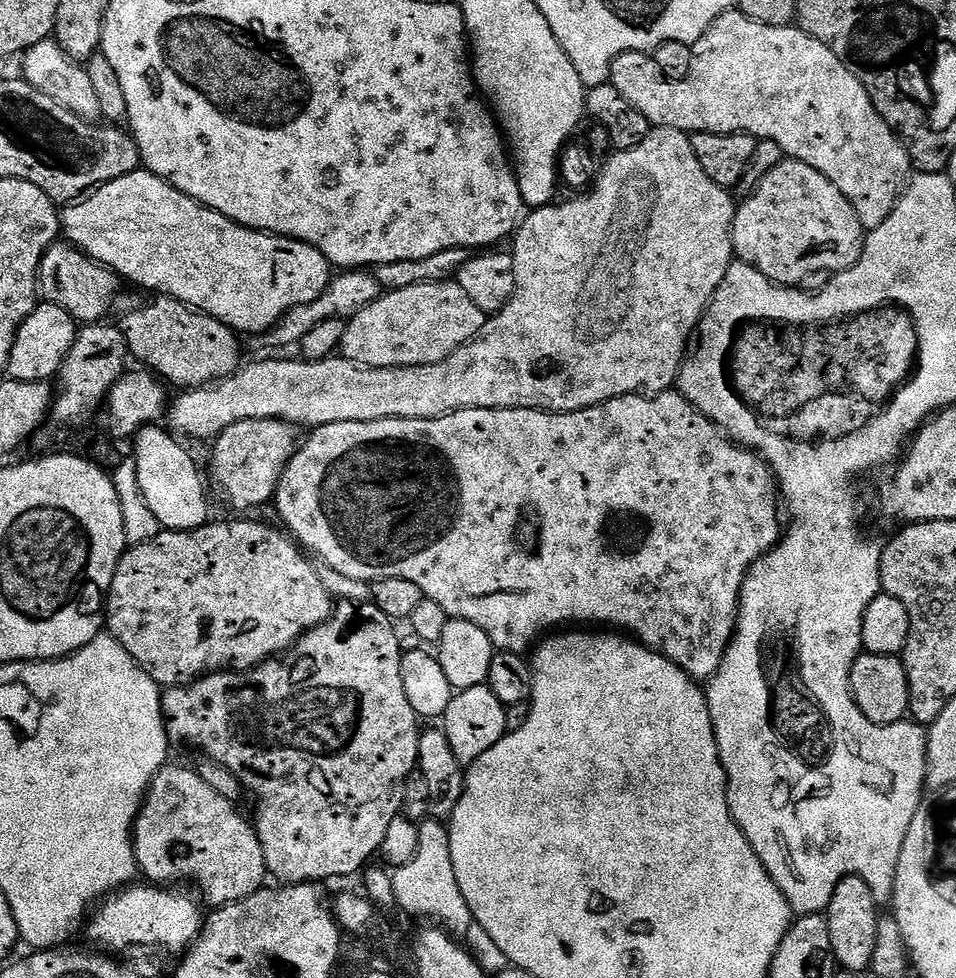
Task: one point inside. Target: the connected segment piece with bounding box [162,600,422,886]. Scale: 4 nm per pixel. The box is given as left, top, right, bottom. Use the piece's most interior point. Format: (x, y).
(325, 740)

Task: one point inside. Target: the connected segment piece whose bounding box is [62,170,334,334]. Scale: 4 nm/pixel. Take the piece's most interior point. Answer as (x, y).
(144, 229)

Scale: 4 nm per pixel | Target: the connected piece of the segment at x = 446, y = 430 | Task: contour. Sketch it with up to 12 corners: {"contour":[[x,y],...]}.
{"contour":[[676,390],[313,427],[274,505],[493,649],[693,680],[781,543]]}

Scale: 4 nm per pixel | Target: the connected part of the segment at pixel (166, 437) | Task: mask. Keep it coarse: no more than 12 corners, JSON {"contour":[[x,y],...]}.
{"contour":[[167,427],[134,437],[138,486],[161,529],[210,520],[195,458]]}

